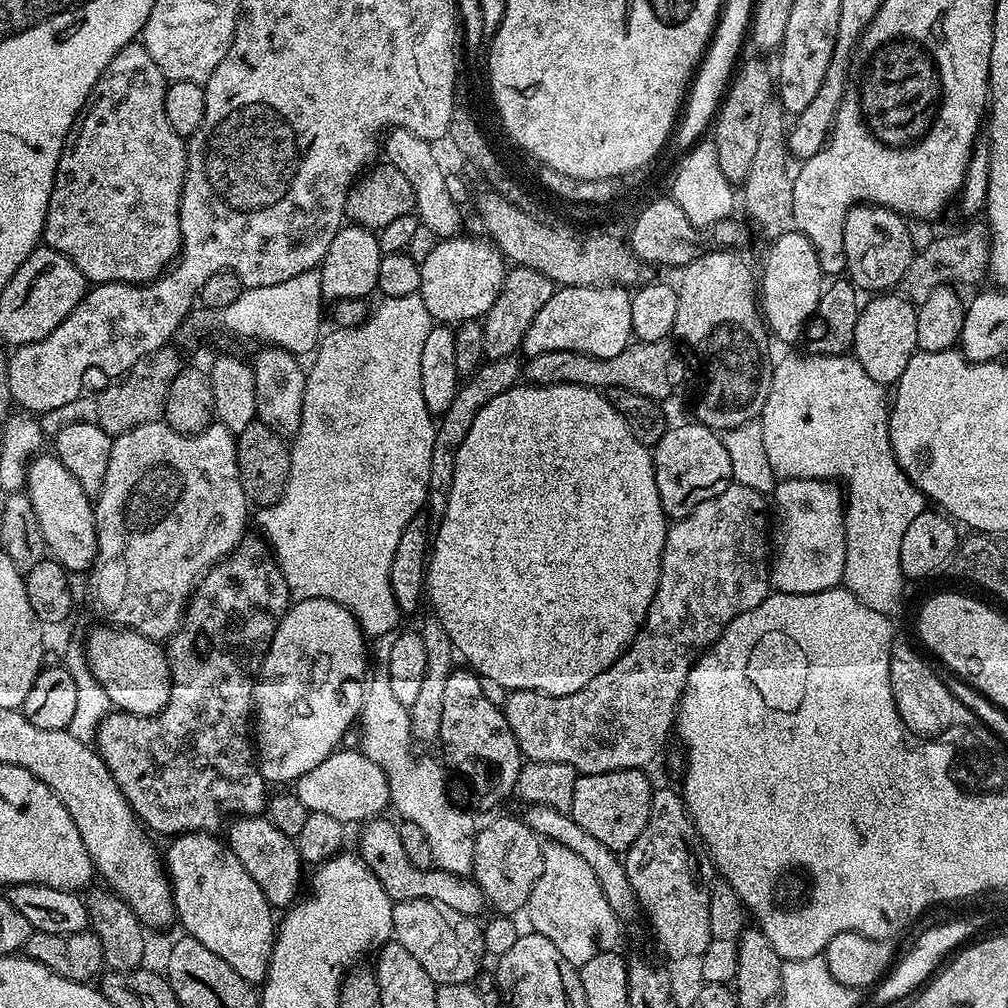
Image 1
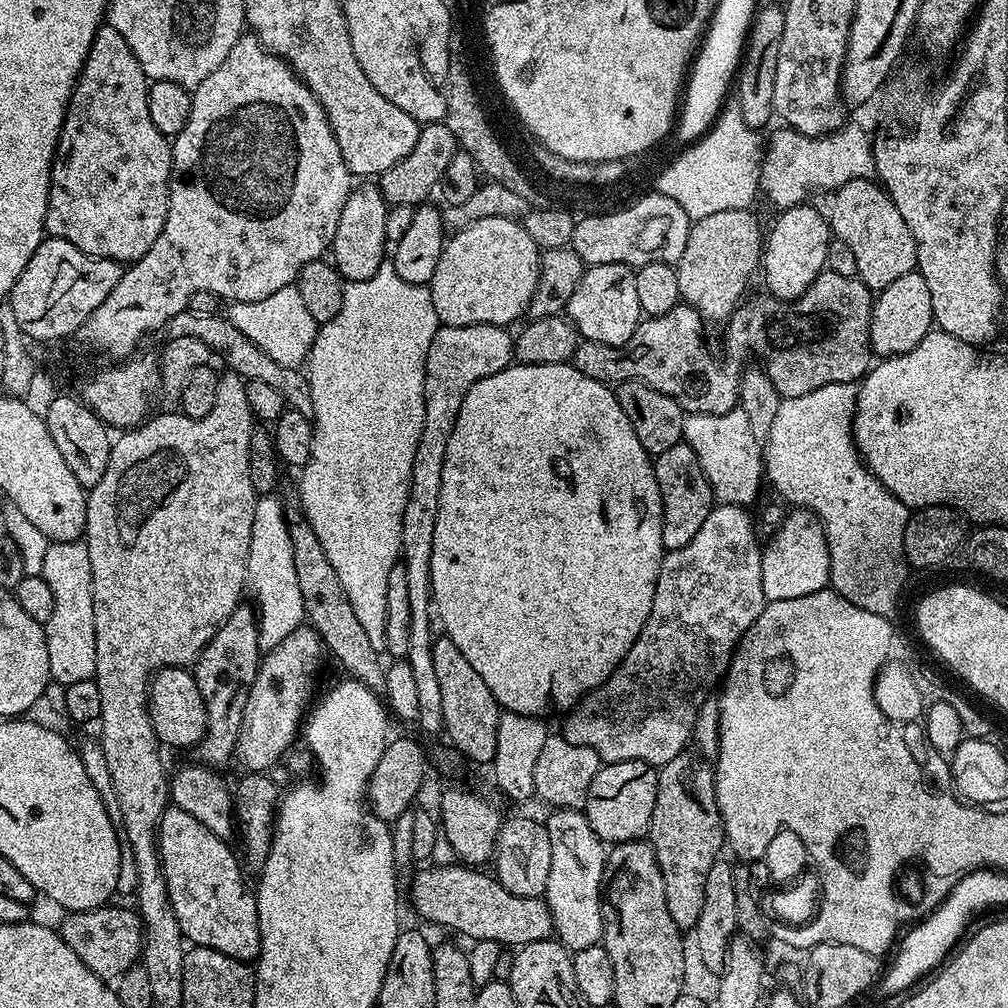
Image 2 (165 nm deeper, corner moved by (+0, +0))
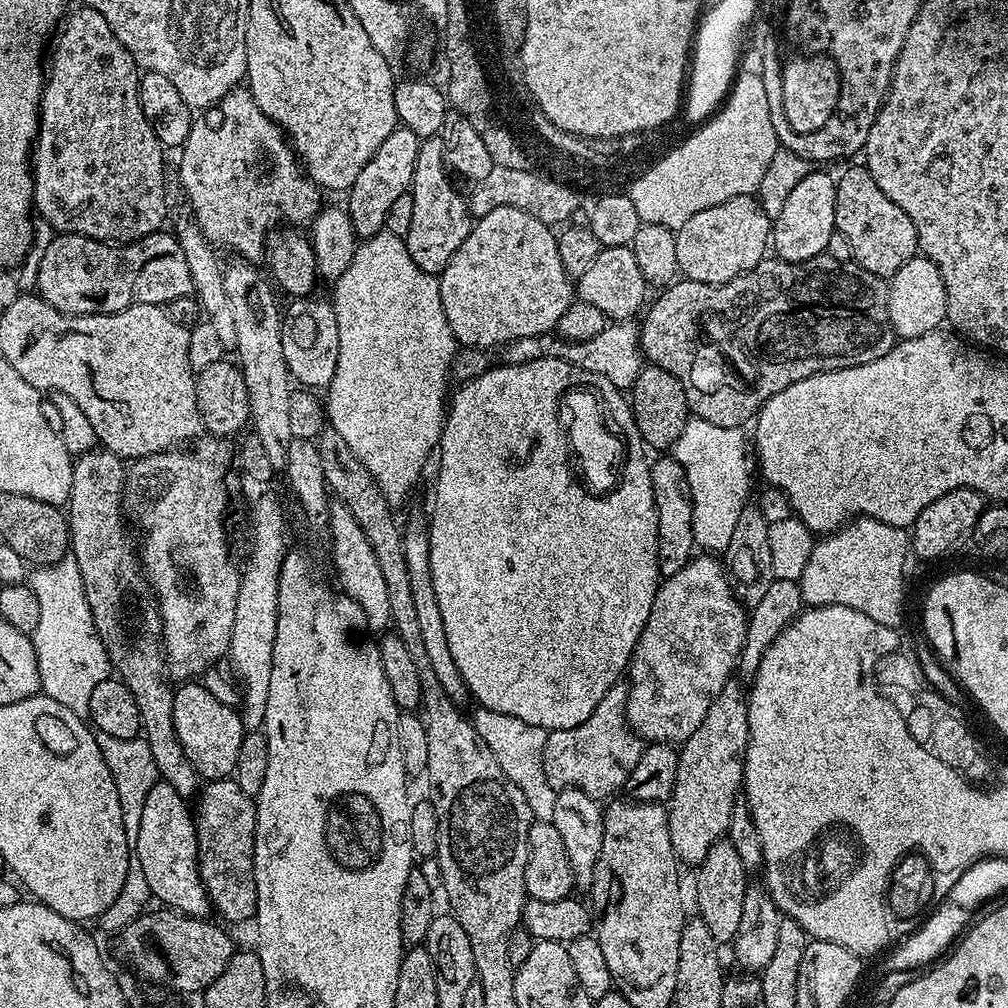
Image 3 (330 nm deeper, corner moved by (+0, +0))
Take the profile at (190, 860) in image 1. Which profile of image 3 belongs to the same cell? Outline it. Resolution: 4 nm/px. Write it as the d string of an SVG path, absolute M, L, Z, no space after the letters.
M159 779L151 786L146 802L143 803L135 853L138 861L142 862L142 874L146 874L151 895L164 903L161 905L173 912L181 912L184 916L204 918L213 911L213 907L200 877L196 822L193 809L188 803L165 780Z

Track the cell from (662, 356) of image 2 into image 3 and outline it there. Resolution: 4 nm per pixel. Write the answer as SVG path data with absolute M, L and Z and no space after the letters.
M821 254L809 260L803 260L801 264L791 264L790 261L779 258L765 258L760 260L758 266L754 266L749 272L735 276L725 284L703 284L687 278L677 279L675 284L663 289L657 295L660 297L653 304L651 301L643 313L643 316L645 315L644 322L640 322L638 326L643 359L651 367L666 370L670 374L674 374L674 378L678 378L678 382L682 382L682 390L686 390L688 406L695 419L714 422L714 426L744 428L747 420L749 419L749 423L763 408L767 400L774 394L786 390L786 386L794 386L794 382L802 382L802 378L810 378L814 374L869 364L882 358L882 354L886 354L898 343L898 337L890 322L888 286L885 277L870 274L854 262L847 263L843 264L842 261L835 260L832 254Z

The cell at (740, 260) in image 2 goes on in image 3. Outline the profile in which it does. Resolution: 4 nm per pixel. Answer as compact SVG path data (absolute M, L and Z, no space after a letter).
M755 195L730 198L718 206L710 206L710 210L698 210L694 218L690 218L681 228L675 229L678 246L678 266L687 279L703 284L725 284L735 276L749 272L758 262L765 259L770 248L772 220L768 218Z

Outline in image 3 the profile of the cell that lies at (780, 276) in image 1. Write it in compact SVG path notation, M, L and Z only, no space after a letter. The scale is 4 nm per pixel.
M809 171L786 198L782 212L772 220L771 247L775 255L791 264L801 264L829 251L828 243L836 232L836 180L824 172Z

